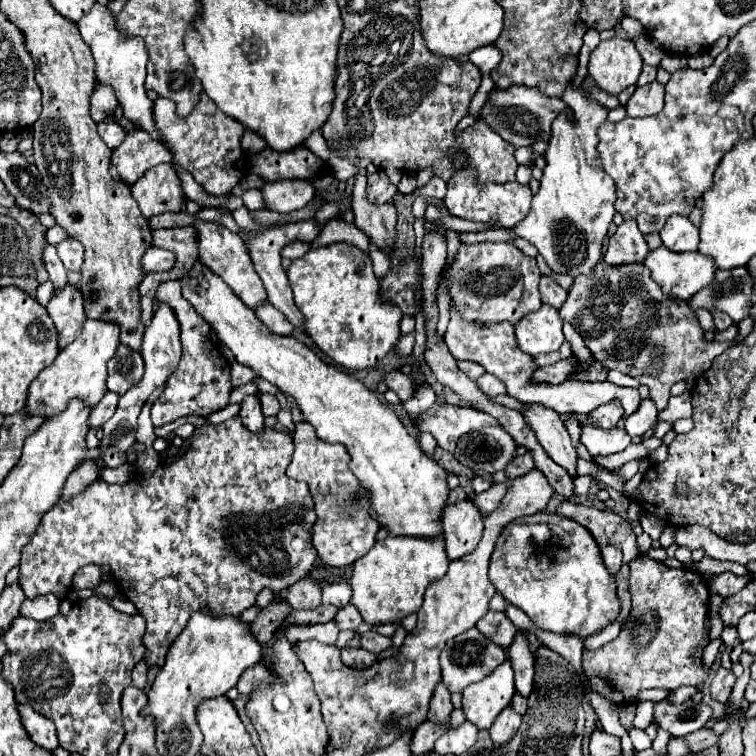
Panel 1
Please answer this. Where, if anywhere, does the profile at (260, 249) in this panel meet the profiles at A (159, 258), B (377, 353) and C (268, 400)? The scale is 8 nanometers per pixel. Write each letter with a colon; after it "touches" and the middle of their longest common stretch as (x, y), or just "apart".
A: apart
B: touches (295, 302)
C: apart

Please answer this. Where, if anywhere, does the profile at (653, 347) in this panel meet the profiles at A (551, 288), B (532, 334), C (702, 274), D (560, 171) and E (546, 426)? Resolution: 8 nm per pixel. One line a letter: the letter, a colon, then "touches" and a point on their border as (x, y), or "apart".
A: touches (564, 301)
B: touches (559, 316)
C: touches (660, 285)
D: touches (587, 275)
E: apart

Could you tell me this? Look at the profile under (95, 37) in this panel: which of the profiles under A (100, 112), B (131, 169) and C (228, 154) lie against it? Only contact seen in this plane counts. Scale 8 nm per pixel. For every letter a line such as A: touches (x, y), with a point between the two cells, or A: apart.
A: touches (112, 90)
B: touches (148, 134)
C: touches (155, 121)

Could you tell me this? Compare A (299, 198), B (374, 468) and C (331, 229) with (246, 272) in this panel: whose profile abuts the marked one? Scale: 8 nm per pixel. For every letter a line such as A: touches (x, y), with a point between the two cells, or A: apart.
A: apart
B: touches (226, 284)
C: apart

